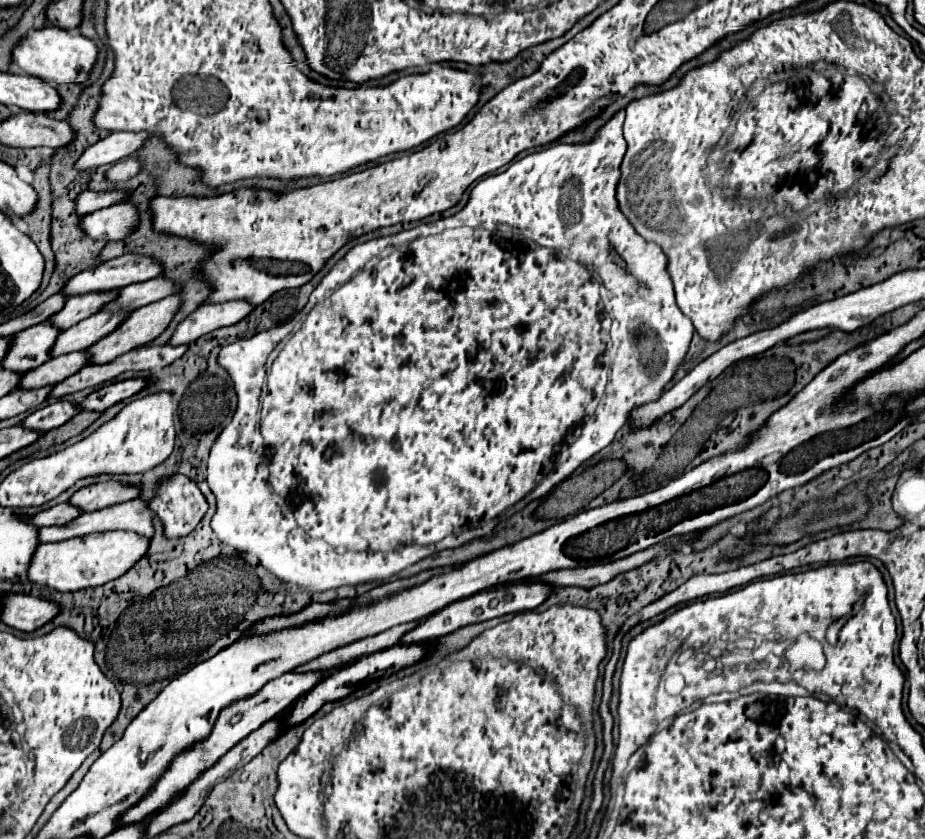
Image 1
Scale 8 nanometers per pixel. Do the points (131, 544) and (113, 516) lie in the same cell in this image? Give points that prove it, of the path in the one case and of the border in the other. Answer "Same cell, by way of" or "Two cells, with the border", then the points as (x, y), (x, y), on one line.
Two cells, with the border (39, 544), (65, 541), (76, 537), (85, 537), (92, 533), (110, 531), (131, 531), (149, 540)

